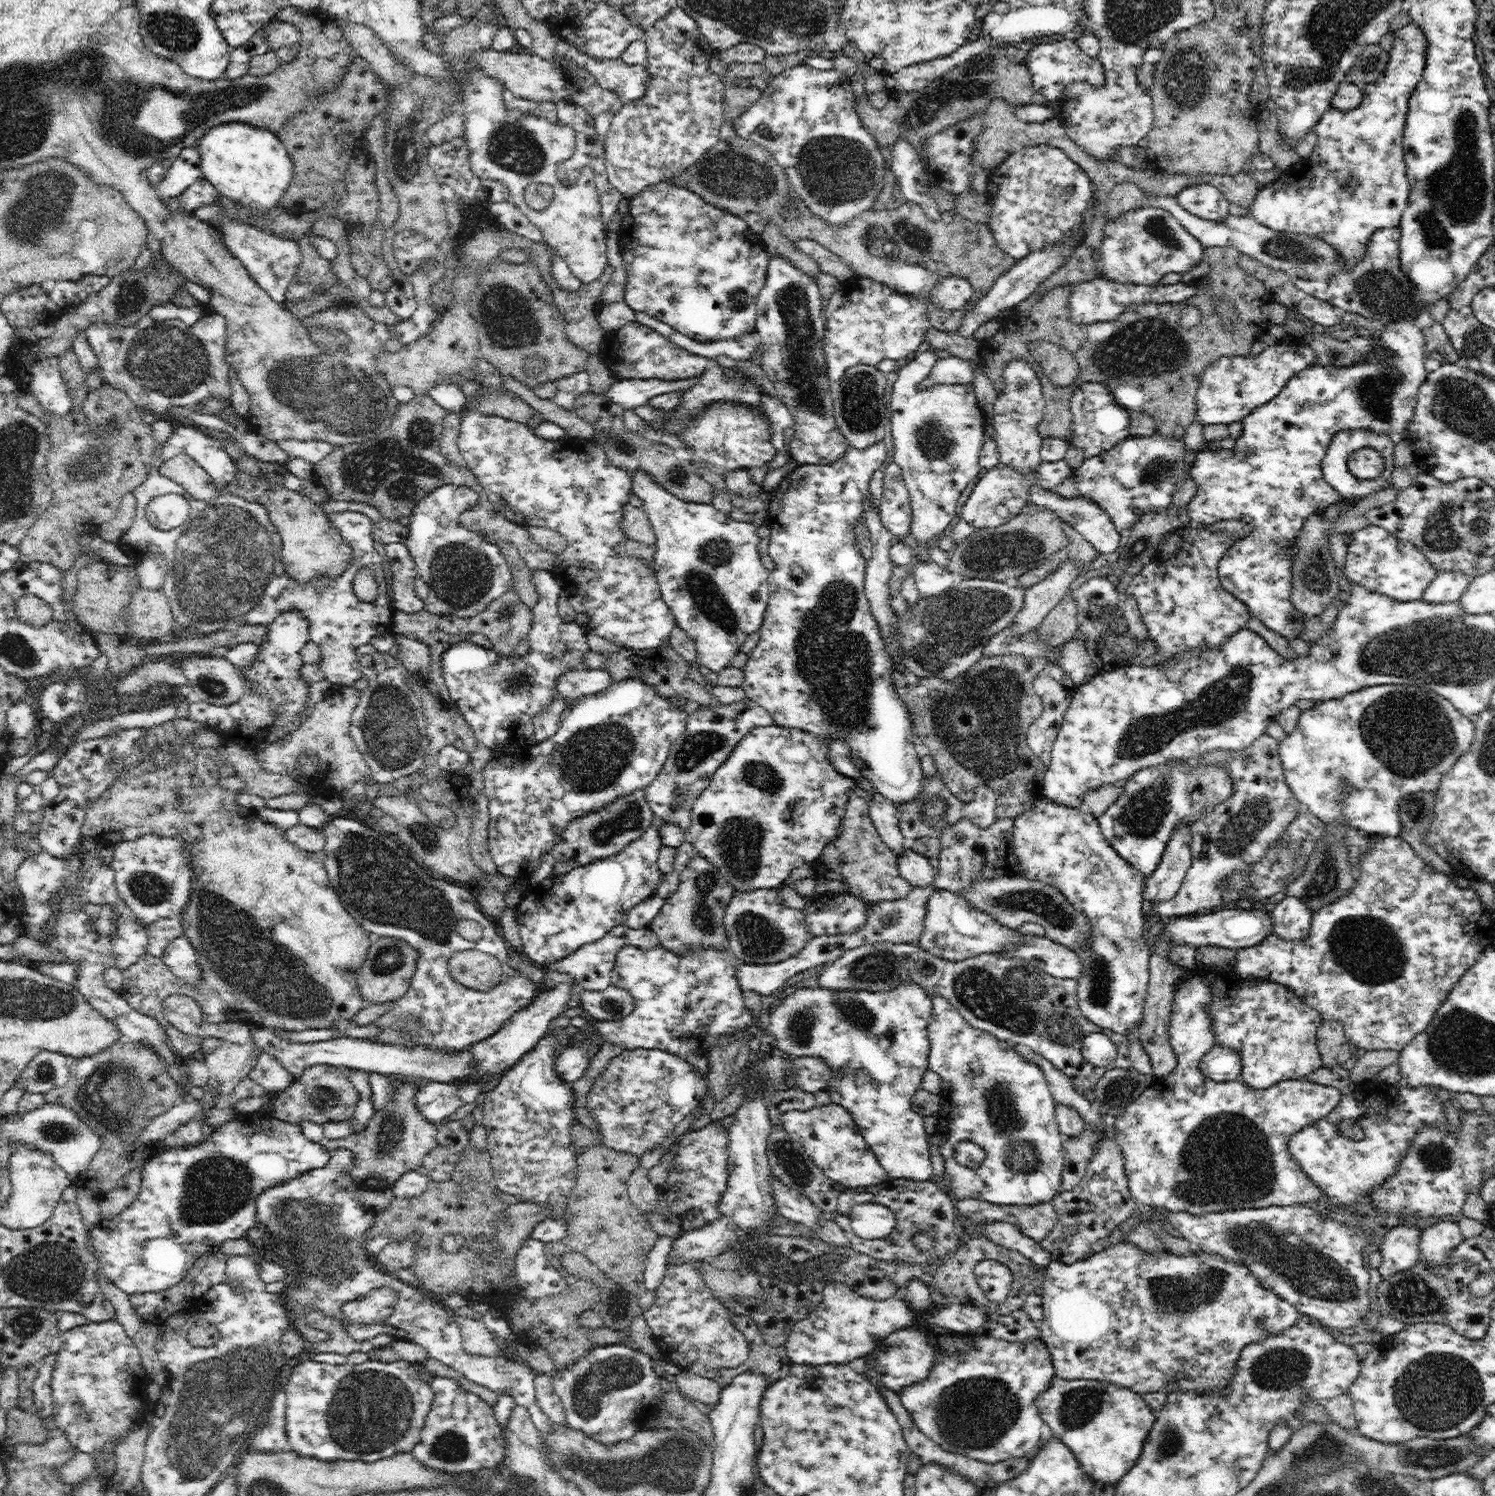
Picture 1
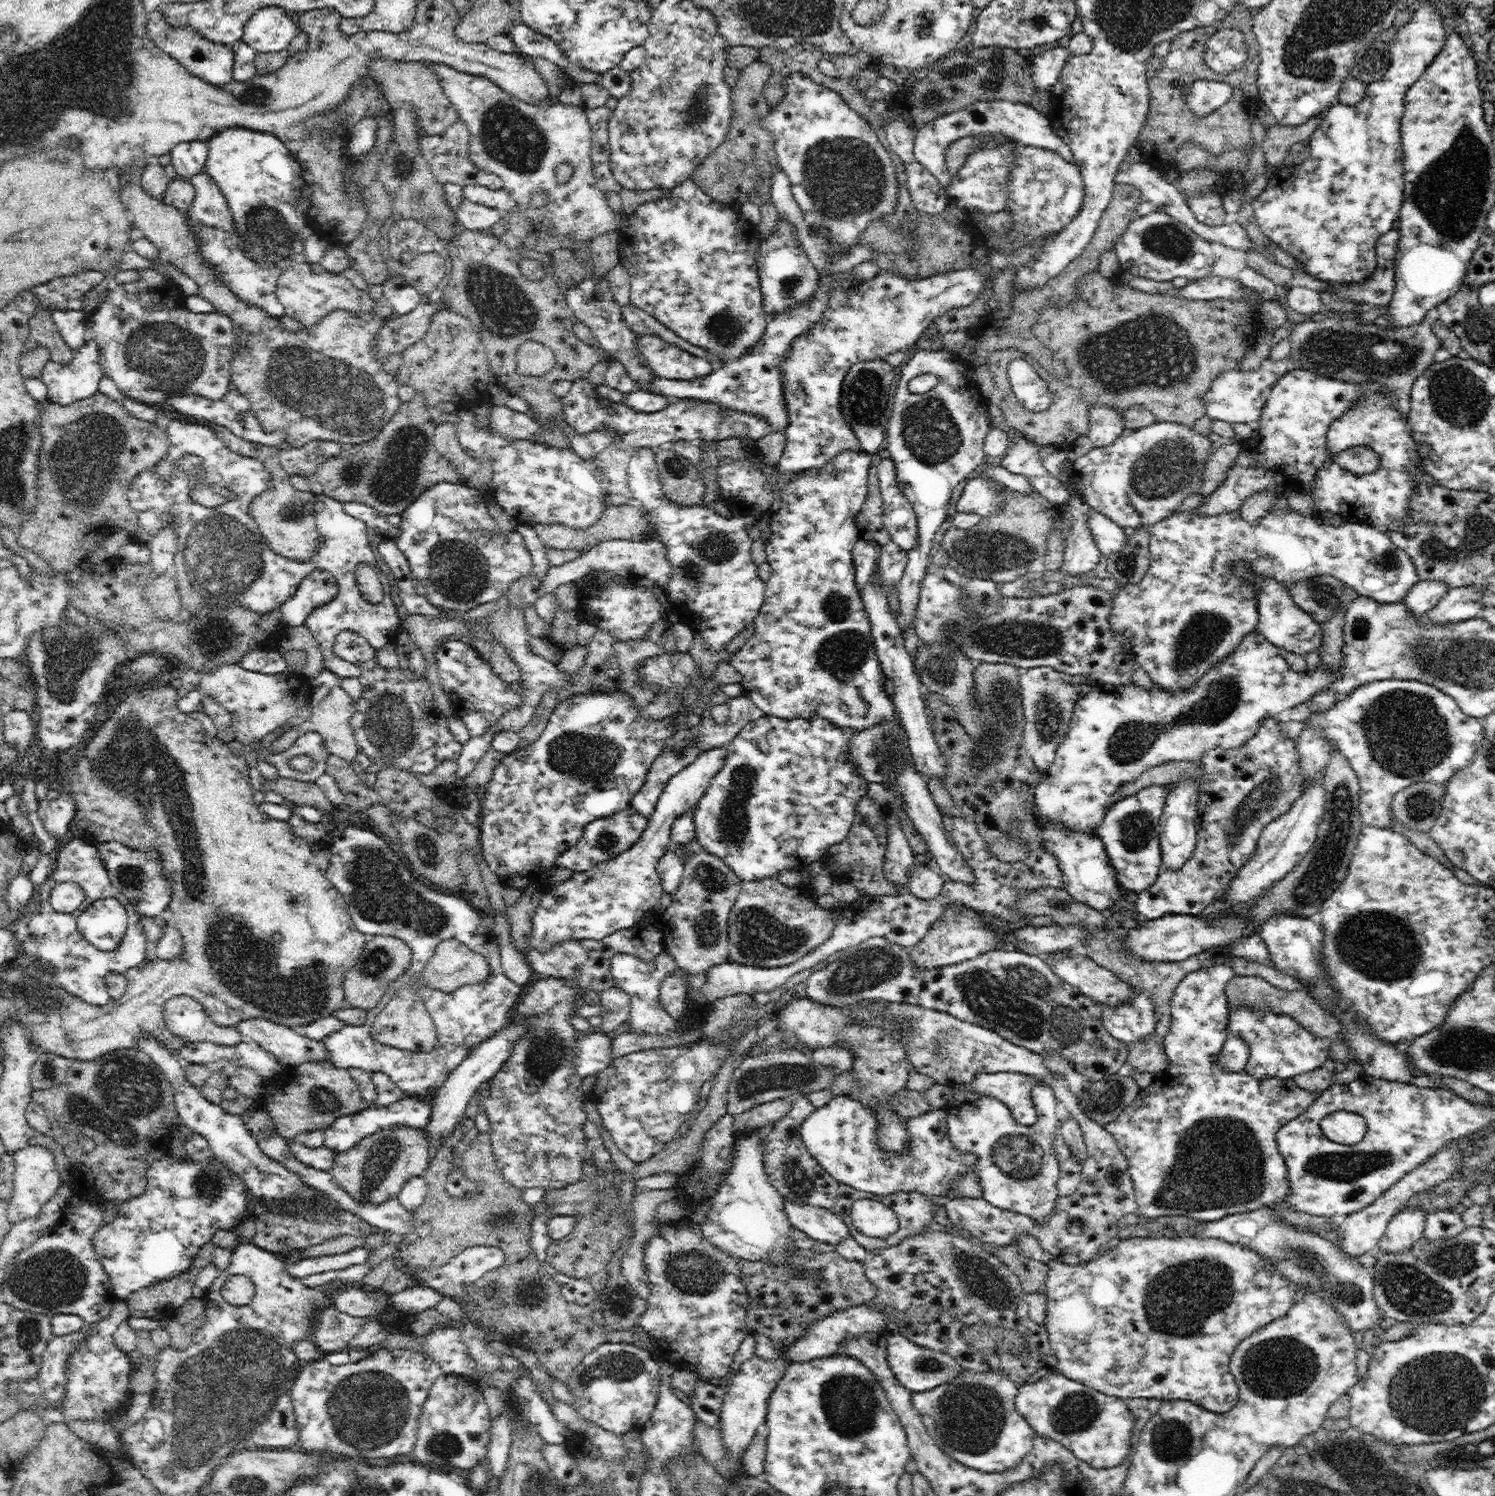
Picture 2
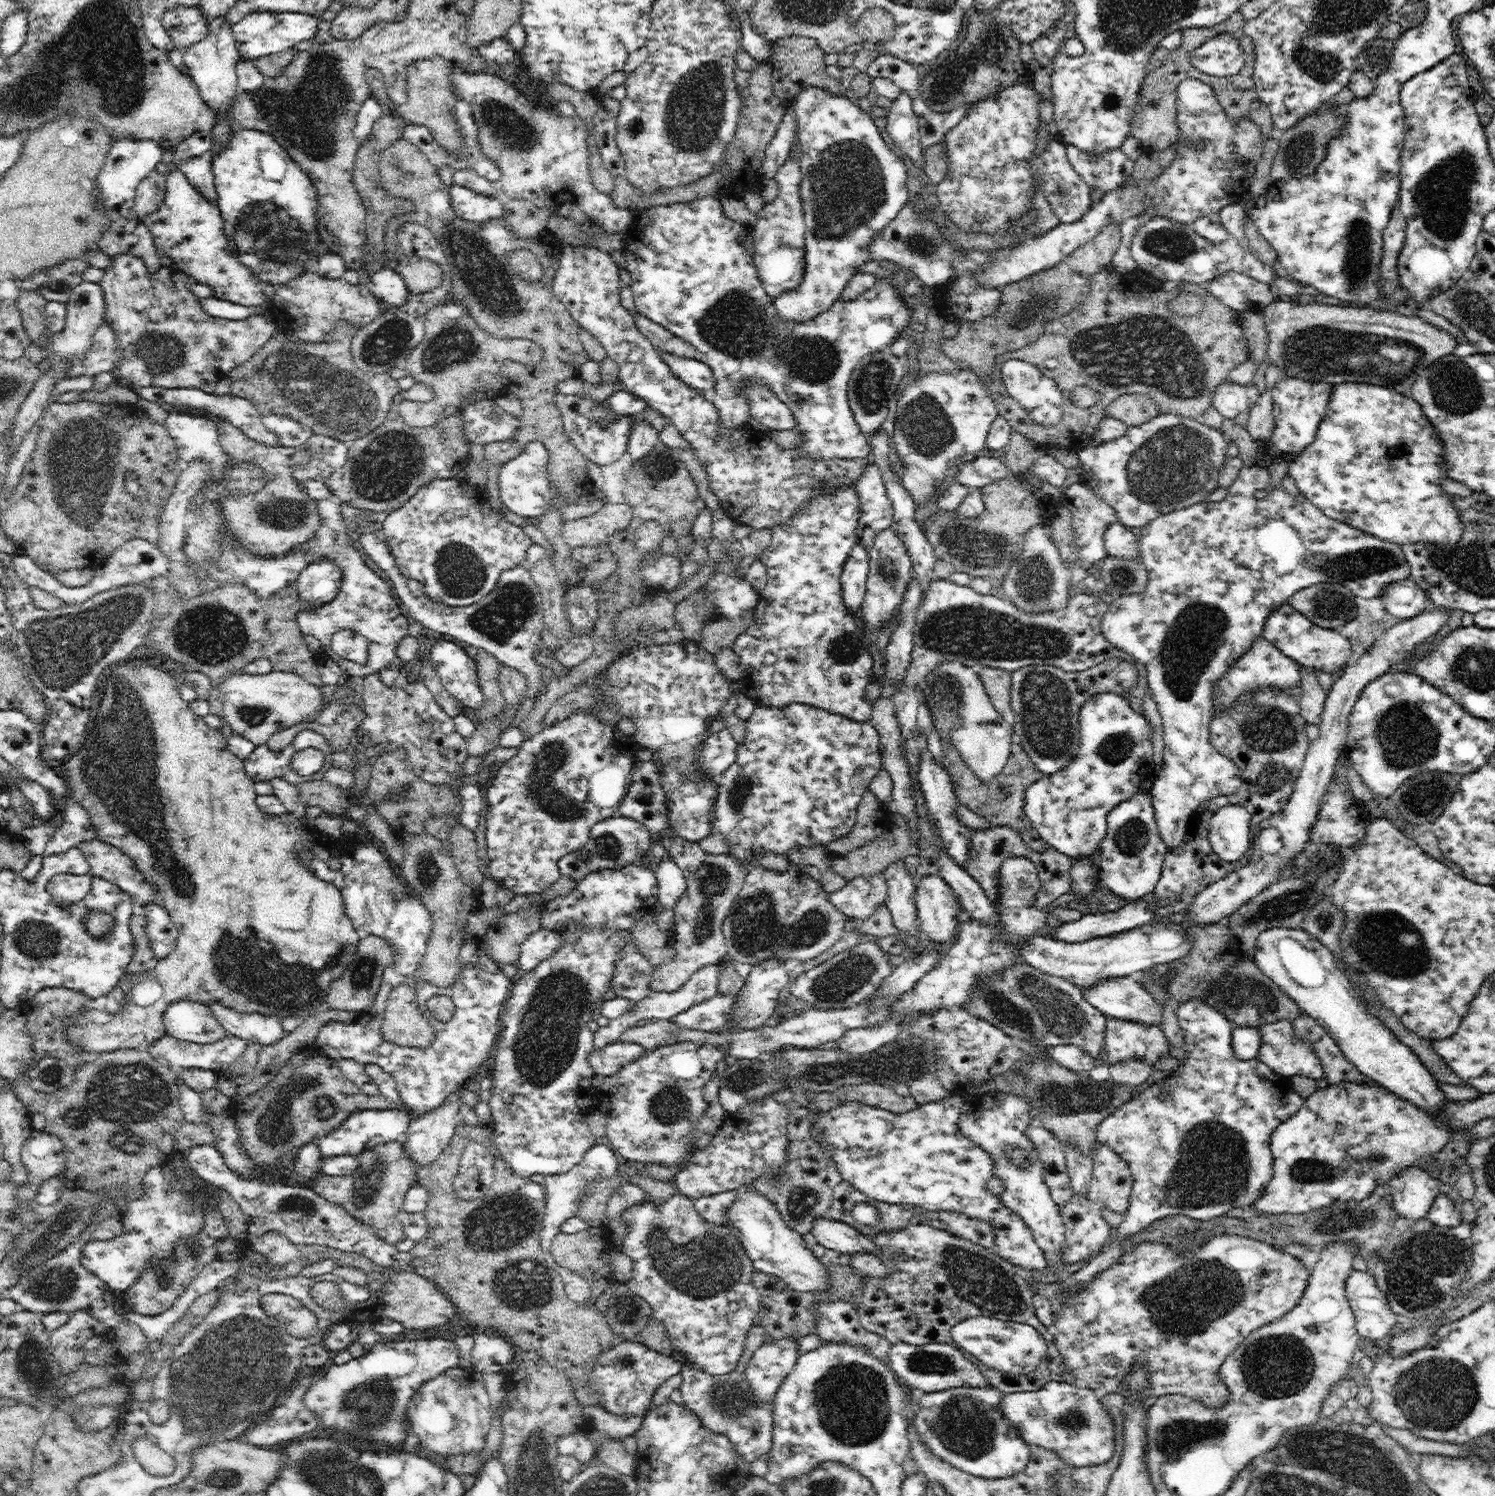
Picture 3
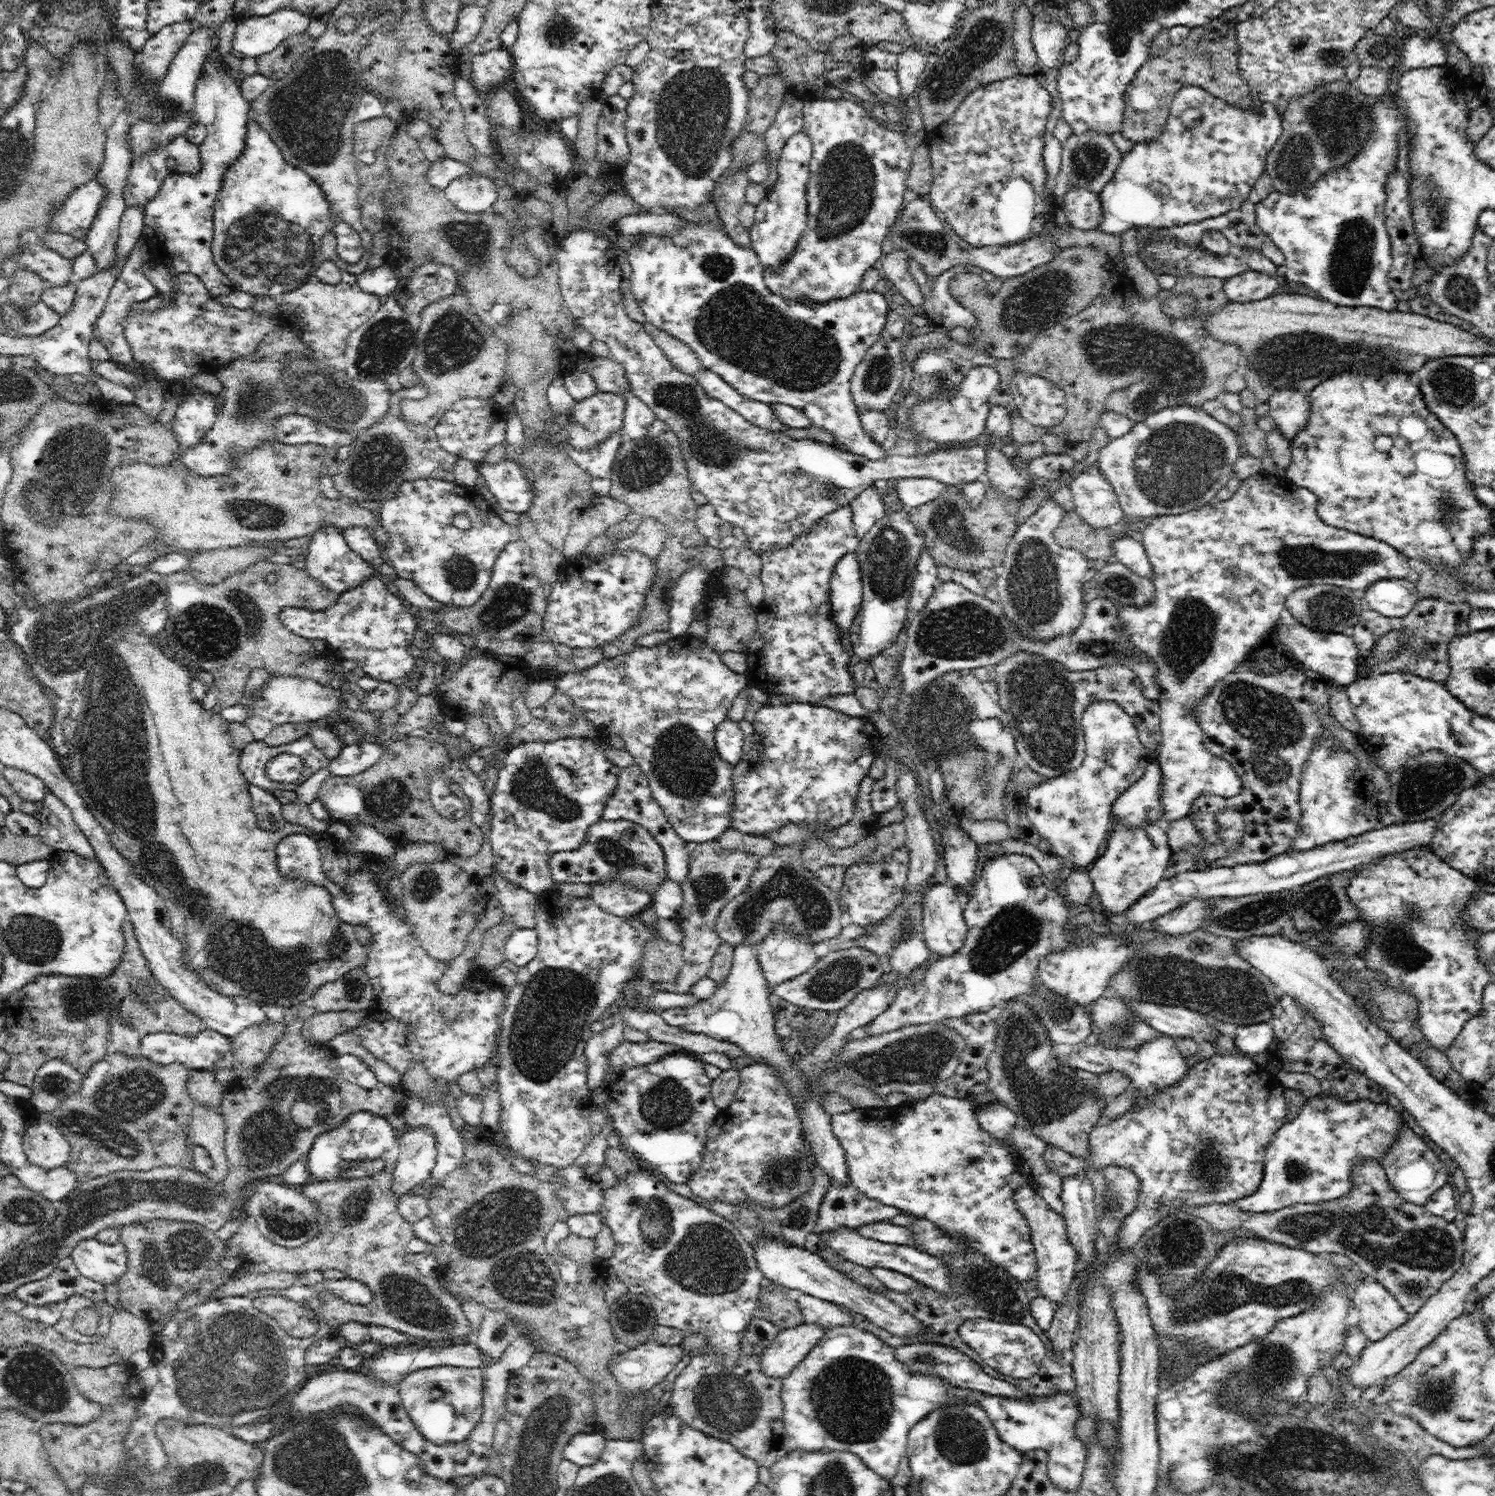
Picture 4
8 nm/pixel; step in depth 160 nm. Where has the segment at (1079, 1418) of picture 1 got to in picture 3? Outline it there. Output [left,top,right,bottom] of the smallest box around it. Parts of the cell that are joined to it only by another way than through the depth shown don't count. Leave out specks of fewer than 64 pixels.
[998,1382,1119,1468]

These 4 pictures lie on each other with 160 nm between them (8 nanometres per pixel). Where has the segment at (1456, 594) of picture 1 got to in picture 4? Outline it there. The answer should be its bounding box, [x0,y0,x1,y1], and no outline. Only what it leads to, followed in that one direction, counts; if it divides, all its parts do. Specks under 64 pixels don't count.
[1364,578,1420,618]

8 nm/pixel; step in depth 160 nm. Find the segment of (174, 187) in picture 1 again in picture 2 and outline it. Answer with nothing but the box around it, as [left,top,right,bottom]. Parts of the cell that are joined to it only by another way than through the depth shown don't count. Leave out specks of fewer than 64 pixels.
[171,140,208,178]

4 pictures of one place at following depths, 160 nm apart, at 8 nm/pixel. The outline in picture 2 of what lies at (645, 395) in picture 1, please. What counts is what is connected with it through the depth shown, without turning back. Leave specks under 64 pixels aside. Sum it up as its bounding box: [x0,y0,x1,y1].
[649,270,836,431]

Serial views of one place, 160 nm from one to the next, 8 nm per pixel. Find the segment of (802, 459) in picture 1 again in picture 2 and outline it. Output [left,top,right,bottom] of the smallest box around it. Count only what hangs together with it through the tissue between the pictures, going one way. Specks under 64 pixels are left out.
[756,216,818,319]

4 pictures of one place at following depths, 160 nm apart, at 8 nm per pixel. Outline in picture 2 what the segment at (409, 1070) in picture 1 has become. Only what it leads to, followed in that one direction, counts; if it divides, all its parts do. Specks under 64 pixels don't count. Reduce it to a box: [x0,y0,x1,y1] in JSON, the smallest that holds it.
[236,1018,329,1068]

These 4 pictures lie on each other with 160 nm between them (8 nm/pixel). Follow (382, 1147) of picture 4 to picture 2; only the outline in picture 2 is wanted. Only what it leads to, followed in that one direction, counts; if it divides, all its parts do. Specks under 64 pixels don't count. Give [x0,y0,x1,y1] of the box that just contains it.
[324,1096,432,1152]

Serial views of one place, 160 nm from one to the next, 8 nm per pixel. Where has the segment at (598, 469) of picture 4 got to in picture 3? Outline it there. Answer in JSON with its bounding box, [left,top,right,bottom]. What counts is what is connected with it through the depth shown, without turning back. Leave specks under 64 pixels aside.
[554,391,669,466]

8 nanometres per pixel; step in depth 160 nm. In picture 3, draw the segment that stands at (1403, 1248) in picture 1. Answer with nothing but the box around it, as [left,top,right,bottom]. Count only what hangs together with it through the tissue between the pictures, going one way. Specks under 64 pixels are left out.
[1386,1165,1442,1220]

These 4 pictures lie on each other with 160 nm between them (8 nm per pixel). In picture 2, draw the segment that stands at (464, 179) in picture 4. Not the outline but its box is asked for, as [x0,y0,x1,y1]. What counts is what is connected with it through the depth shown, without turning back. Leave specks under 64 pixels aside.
[454,200,501,231]

